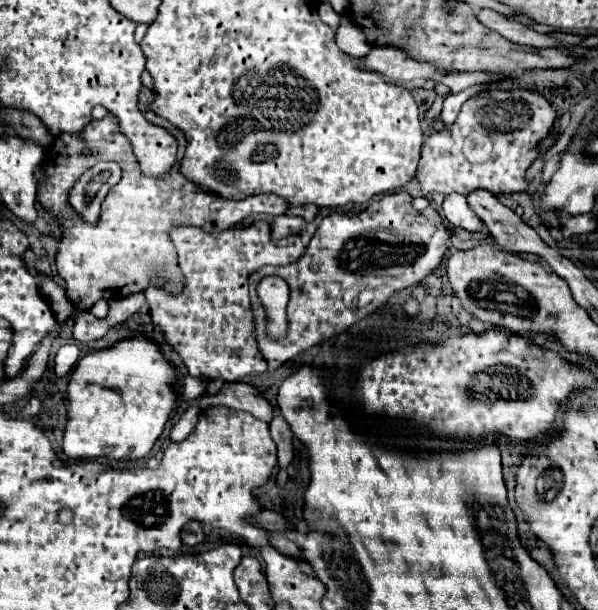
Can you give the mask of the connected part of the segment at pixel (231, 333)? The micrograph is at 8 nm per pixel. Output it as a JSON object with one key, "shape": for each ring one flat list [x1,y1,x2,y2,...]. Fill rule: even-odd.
{"shape":[[256,220,246,228,232,227,220,232,204,232,202,228,182,228,172,232,178,250,178,266,184,276,180,294,172,294,160,286,146,288,146,300,152,322,166,334,166,342,176,344,186,368,196,378,222,378,238,382,248,374,264,374,268,362,258,350,254,338,254,318,248,298,248,276,262,266,285,266,298,260,306,246,300,236,274,240,270,224],[198,344,200,346,186,346]]}

